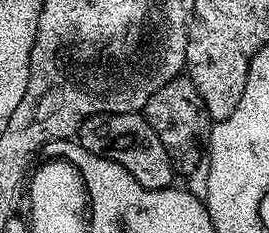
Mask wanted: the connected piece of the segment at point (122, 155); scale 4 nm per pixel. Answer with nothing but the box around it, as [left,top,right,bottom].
[79,113,175,190]

